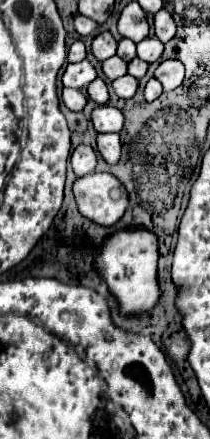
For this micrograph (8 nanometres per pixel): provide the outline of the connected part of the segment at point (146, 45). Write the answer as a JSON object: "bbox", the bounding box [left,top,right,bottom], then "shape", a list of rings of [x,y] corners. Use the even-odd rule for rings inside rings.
{"bbox":[137,37,163,63],"shape":[[[147,37],[137,43],[137,57],[147,63],[157,61],[161,57],[161,53],[163,53],[163,43],[157,37]]]}

